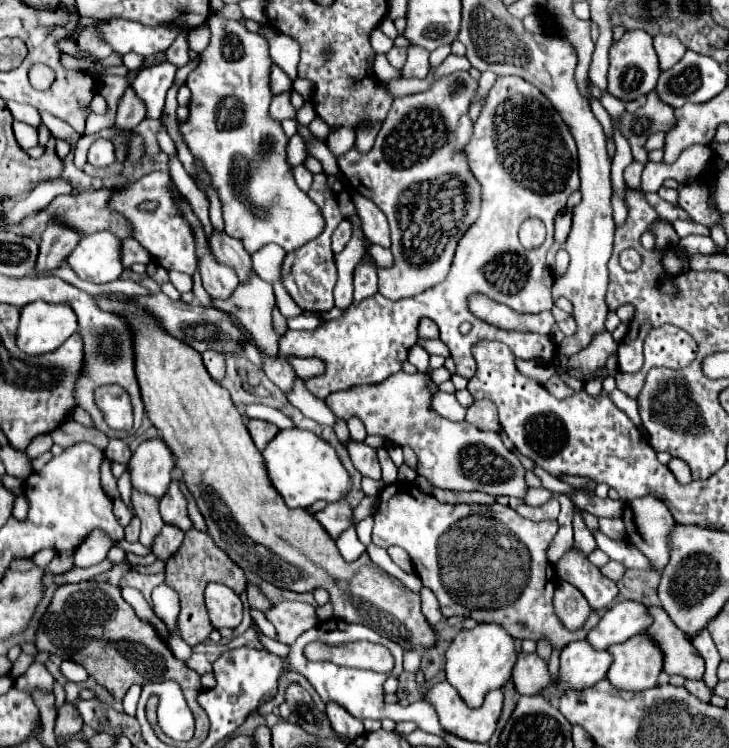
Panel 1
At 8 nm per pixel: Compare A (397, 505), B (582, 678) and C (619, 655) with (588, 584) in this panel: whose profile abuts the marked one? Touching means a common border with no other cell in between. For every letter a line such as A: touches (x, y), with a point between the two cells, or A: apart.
A: touches (555, 572)
B: apart
C: apart

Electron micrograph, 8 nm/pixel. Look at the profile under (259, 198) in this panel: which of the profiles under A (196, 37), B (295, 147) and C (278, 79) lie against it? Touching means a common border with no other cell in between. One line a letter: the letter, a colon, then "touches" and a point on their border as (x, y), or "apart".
A: touches (209, 39)
B: touches (284, 154)
C: touches (269, 79)

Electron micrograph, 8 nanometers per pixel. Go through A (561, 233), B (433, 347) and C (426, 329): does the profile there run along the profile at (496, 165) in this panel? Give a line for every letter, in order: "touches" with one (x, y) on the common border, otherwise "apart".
A: touches (554, 224)
B: touches (445, 344)
C: touches (431, 320)

